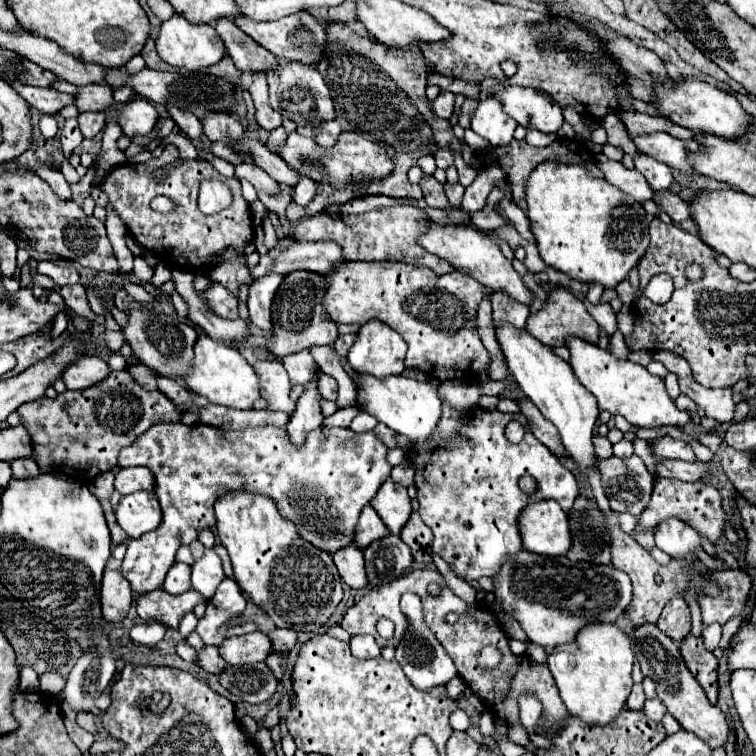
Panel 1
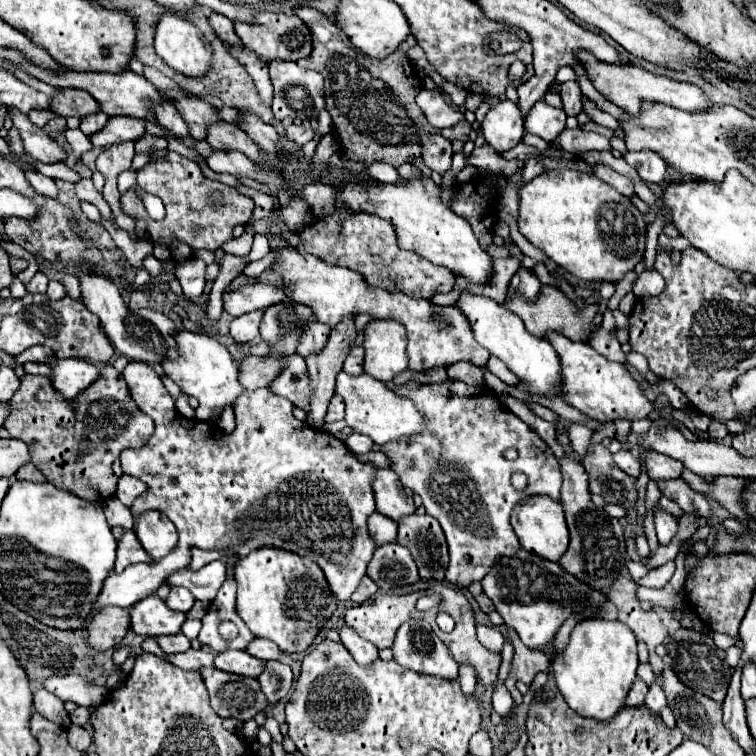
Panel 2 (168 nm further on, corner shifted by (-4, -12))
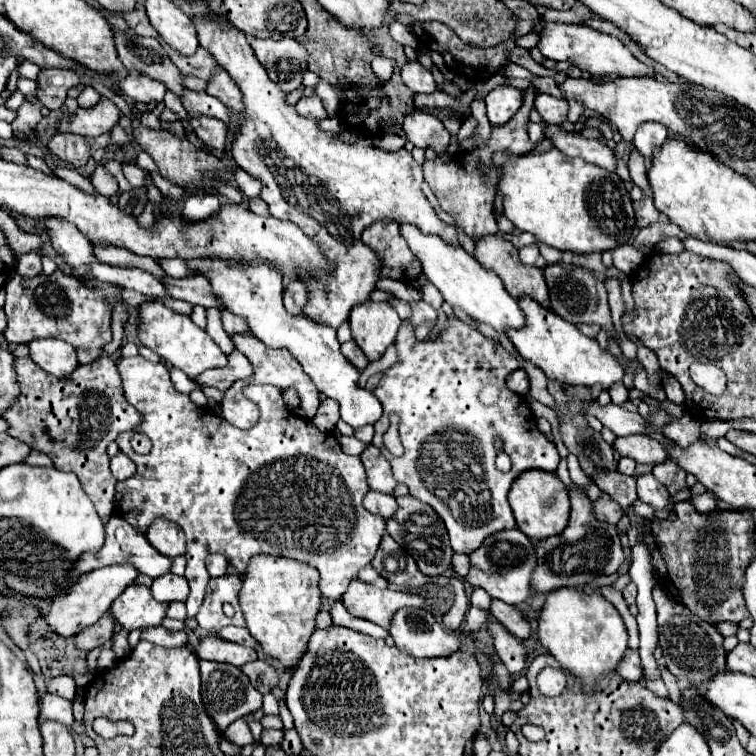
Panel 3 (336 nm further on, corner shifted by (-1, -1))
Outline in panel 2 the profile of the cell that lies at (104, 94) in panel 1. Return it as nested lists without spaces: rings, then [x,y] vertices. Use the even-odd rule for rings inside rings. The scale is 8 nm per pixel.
[[[66,88],[62,94],[52,98],[52,110],[58,112],[60,116],[78,116],[84,118],[88,114],[94,114],[100,110],[100,104],[90,96],[88,92],[76,90],[76,88]]]

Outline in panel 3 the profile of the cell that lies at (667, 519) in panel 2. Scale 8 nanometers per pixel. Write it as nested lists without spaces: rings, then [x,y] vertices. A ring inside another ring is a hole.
[[[645,473],[645,475],[637,477],[637,495],[639,495],[641,501],[653,505],[655,511],[669,505],[667,489],[651,473]]]

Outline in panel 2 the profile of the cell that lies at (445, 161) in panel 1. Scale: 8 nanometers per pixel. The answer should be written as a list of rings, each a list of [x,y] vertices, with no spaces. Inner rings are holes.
[[[438,134],[422,136],[422,160],[430,170],[434,170],[438,174],[446,174],[452,164],[450,140],[446,140]]]

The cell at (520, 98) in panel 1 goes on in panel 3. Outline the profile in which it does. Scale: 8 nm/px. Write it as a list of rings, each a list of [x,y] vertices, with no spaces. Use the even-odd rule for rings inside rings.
[[[537,95],[535,99],[535,109],[541,113],[545,123],[555,123],[561,125],[563,121],[567,121],[567,111],[569,111],[569,103],[567,99],[557,99],[553,95]]]

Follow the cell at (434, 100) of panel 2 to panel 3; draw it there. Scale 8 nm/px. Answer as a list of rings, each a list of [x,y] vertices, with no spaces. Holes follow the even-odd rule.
[[[407,61],[401,69],[401,79],[413,93],[433,93],[437,89],[431,71],[419,61]]]

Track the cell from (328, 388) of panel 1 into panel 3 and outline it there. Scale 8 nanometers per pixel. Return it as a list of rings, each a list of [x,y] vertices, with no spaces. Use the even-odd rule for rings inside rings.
[[[333,399],[321,401],[315,417],[311,419],[311,423],[313,423],[319,431],[323,431],[323,433],[331,431],[337,421],[339,421],[339,405],[337,405],[337,401],[333,401]]]

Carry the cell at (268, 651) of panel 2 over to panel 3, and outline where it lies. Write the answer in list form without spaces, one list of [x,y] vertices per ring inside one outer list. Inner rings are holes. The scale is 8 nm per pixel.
[[[227,627],[227,629],[221,629],[217,633],[221,639],[225,641],[231,641],[231,643],[237,643],[237,645],[243,645],[243,647],[255,647],[257,641],[251,637],[251,633],[243,627]]]

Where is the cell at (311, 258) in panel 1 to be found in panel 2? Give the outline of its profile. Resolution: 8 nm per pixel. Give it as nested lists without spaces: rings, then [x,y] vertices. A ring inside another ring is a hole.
[[[262,282],[240,286],[238,290],[222,296],[224,310],[230,312],[232,316],[242,316],[258,308],[268,308],[286,298],[288,298],[288,286],[284,284],[274,286],[274,284],[262,284]]]

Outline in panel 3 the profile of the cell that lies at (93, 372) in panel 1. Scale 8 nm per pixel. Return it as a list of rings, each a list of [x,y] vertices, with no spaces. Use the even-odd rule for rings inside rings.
[[[39,339],[29,343],[31,359],[49,375],[67,377],[79,365],[77,353],[71,345],[63,343],[61,339]]]

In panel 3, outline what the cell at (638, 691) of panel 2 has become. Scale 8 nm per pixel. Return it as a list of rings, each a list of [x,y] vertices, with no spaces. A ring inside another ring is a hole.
[[[627,649],[627,653],[623,655],[623,661],[619,661],[619,669],[617,669],[617,673],[619,673],[625,681],[641,681],[643,669],[641,669],[639,651]]]

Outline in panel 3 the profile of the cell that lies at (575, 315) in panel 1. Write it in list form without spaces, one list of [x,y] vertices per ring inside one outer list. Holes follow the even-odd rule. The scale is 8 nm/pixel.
[[[497,235],[481,237],[475,241],[475,259],[501,277],[511,297],[527,295],[533,301],[549,307],[547,285],[541,269],[523,265],[511,241],[505,241]]]

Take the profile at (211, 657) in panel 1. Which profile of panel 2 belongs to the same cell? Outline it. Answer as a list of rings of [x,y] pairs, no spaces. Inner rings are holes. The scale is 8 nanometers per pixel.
[[[188,650],[184,654],[170,654],[170,662],[182,670],[196,670],[200,672],[202,668],[214,666],[214,656],[204,650]]]

